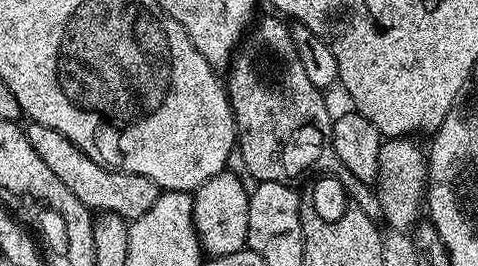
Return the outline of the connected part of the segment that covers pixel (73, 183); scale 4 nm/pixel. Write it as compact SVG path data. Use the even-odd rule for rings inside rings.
M30 122L25 127L25 132L32 148L36 148L40 160L44 160L44 164L48 164L48 168L52 168L52 172L56 172L56 176L60 176L61 182L90 211L112 212L124 219L133 220L144 216L144 212L148 212L148 208L152 208L152 204L156 204L160 191L156 184L152 184L152 180L135 174L122 174L118 170L107 170L106 167L96 164L84 152L80 152L80 148L76 148L76 144L72 144L67 138L60 136L60 132L56 132L56 128L44 128L44 124Z

